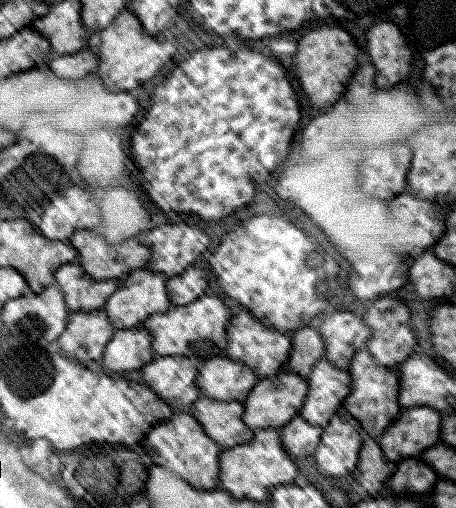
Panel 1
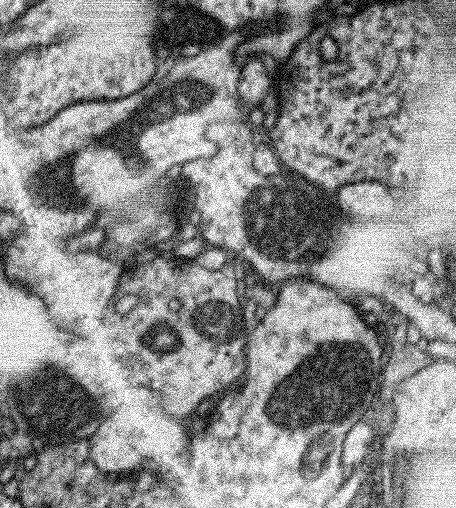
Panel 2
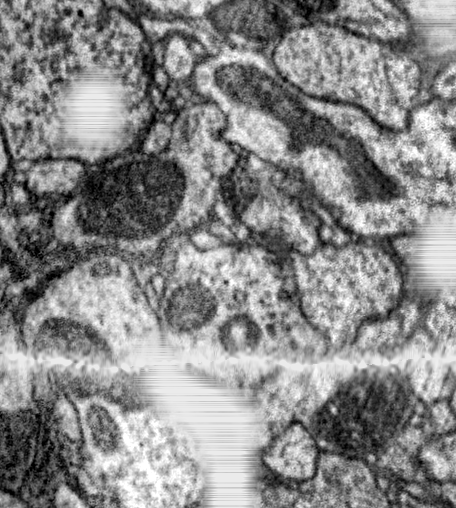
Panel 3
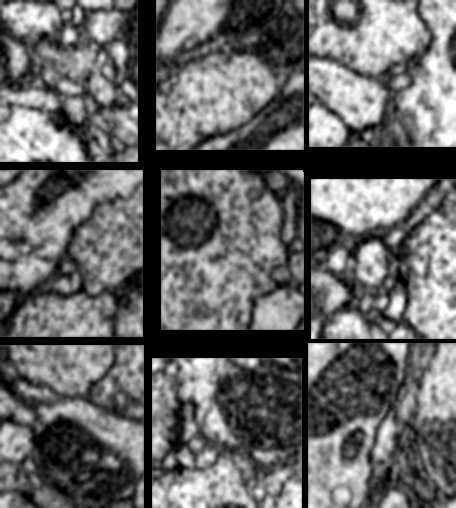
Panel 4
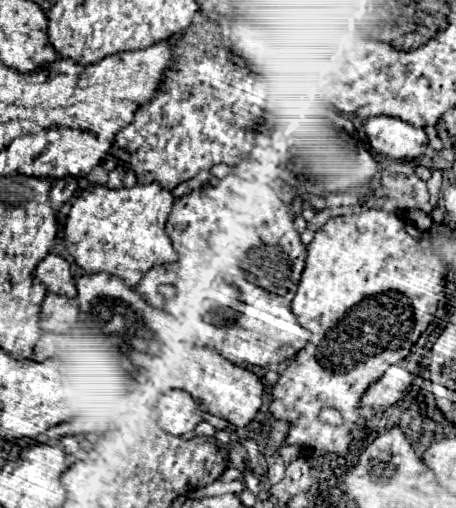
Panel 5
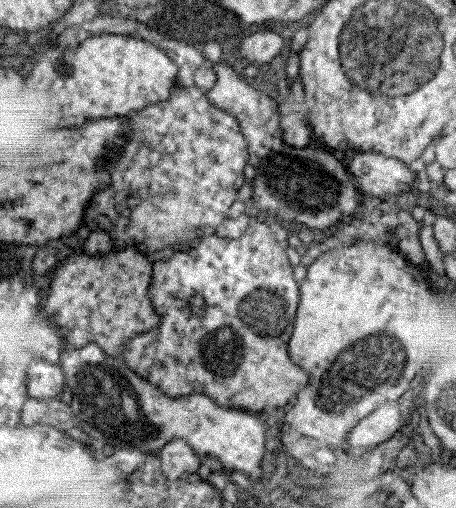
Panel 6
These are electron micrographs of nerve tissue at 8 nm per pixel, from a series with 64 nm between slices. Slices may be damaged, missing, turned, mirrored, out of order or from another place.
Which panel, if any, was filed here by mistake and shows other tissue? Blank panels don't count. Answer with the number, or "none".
1

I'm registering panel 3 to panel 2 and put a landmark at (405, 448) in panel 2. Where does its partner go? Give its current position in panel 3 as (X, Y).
(16, 418)

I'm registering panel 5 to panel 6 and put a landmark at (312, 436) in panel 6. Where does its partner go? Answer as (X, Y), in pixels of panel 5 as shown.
(316, 396)

